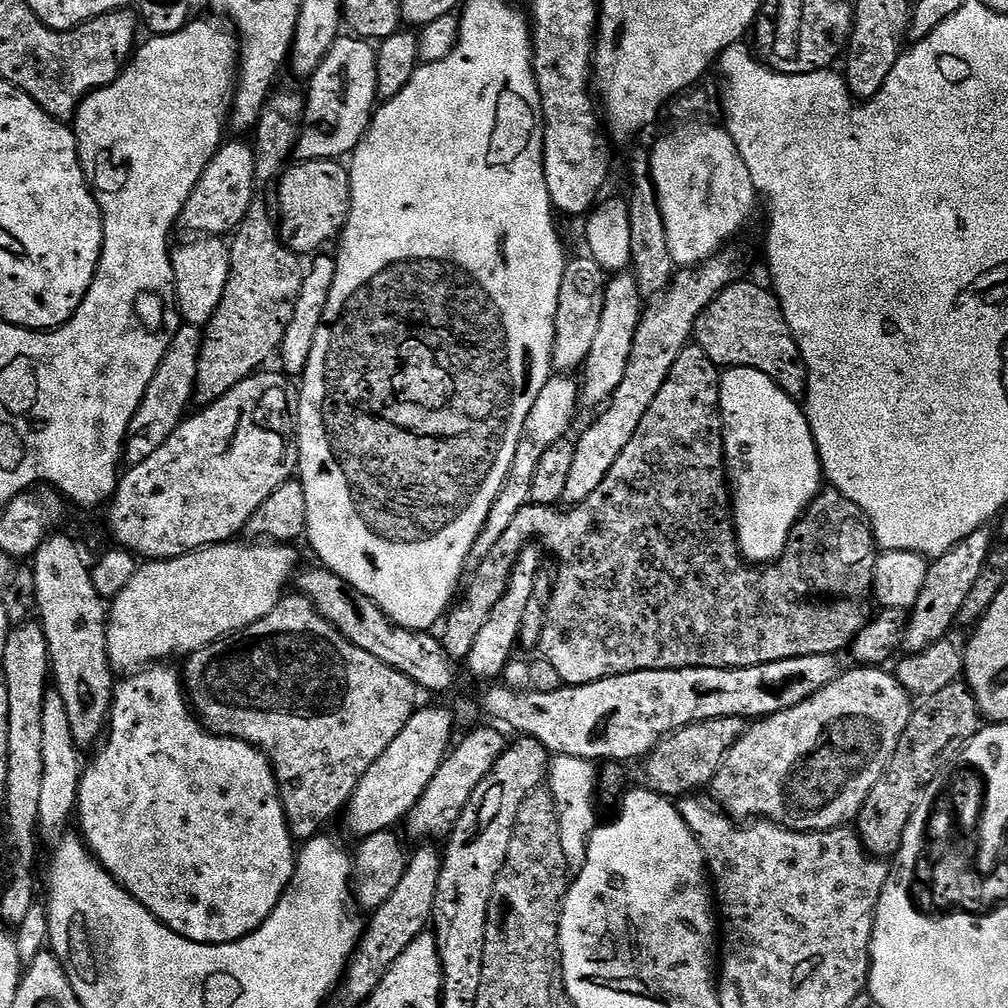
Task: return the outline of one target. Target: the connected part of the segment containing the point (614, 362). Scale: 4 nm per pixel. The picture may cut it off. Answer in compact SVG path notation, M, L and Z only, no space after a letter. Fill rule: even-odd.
M625 270L613 275L605 286L605 306L602 310L595 341L590 354L582 367L585 380L582 380L581 395L588 404L607 403L620 382L624 380L624 373L632 352L635 331L638 330L641 316L646 307L645 297L639 292L638 282L631 271Z

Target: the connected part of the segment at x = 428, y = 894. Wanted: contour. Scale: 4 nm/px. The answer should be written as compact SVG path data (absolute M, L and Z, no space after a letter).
M424 842L421 848L411 849L408 856L408 869L402 874L402 882L398 882L394 894L382 906L371 913L372 921L360 933L360 942L352 959L346 965L342 977L342 992L348 1004L363 1005L365 1000L378 990L382 978L386 978L386 970L394 966L398 954L410 946L414 938L423 933L432 923L432 907L438 894L438 878L442 870L442 852L438 847L431 848L431 843Z

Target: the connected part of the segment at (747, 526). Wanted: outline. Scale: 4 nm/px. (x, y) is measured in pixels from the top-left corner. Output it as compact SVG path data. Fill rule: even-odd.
M729 368L720 378L720 414L724 417L724 463L728 470L728 478L734 491L730 496L732 512L734 515L734 527L736 530L736 540L740 544L740 554L745 561L756 566L764 566L769 562L775 562L784 555L784 549L788 546L788 541L793 539L794 529L801 516L808 510L812 499L822 491L822 469L820 466L820 455L816 453L816 443L812 437L812 431L808 425L808 418L803 407L792 399L771 380L765 373L750 368Z

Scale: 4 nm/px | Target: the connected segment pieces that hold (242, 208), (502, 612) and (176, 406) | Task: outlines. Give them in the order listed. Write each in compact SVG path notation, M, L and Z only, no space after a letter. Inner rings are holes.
M232 138L221 144L220 148L214 154L214 158L206 166L202 178L194 186L186 206L182 210L180 220L189 228L192 234L207 234L209 236L223 237L227 234L235 233L236 227L244 221L246 210L252 205L254 197L257 195L256 187L258 181L256 178L256 154L251 143L243 144L243 139Z
M533 542L526 545L518 554L508 585L498 598L494 610L490 610L490 616L483 623L482 630L478 630L478 638L474 638L474 646L470 646L466 667L480 680L499 681L504 675L505 666L513 657L512 647L515 649L519 645L522 610L526 610L526 605L530 602L530 594L534 592L534 582L542 574L540 552L542 553L541 545Z
M181 323L180 329L174 334L174 338L170 342L170 346L166 350L166 354L162 358L154 378L150 378L150 386L146 386L146 394L142 398L134 418L130 418L130 426L124 439L124 450L122 453L123 459L129 465L146 462L146 458L150 458L150 454L154 454L154 450L158 450L158 446L162 446L162 442L166 442L166 438L170 438L170 434L174 434L176 427L186 419L186 413L189 411L188 403L190 405L193 403L196 391L198 354L203 341L204 337L201 329L194 324Z

